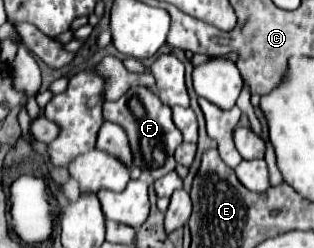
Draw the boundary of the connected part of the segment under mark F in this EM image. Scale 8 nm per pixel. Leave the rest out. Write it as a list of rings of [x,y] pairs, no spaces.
[[[133,87],[123,95],[119,101],[105,101],[103,115],[107,121],[117,123],[125,129],[129,137],[129,147],[133,153],[133,163],[141,169],[153,175],[153,179],[159,179],[175,169],[173,153],[183,143],[183,137],[175,123],[171,121],[171,109],[165,107],[157,95],[153,95],[147,87]]]

